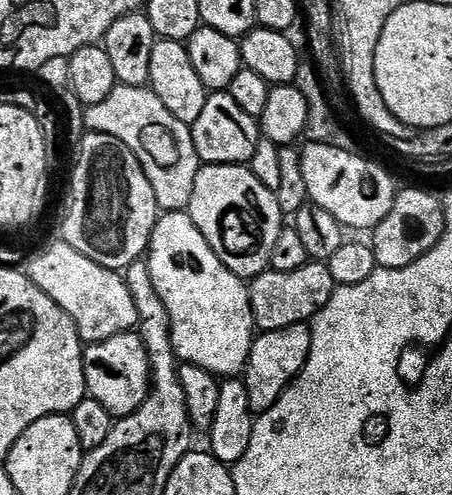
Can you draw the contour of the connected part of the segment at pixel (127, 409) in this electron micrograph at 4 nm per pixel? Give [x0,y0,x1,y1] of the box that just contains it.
[82,333,152,417]

